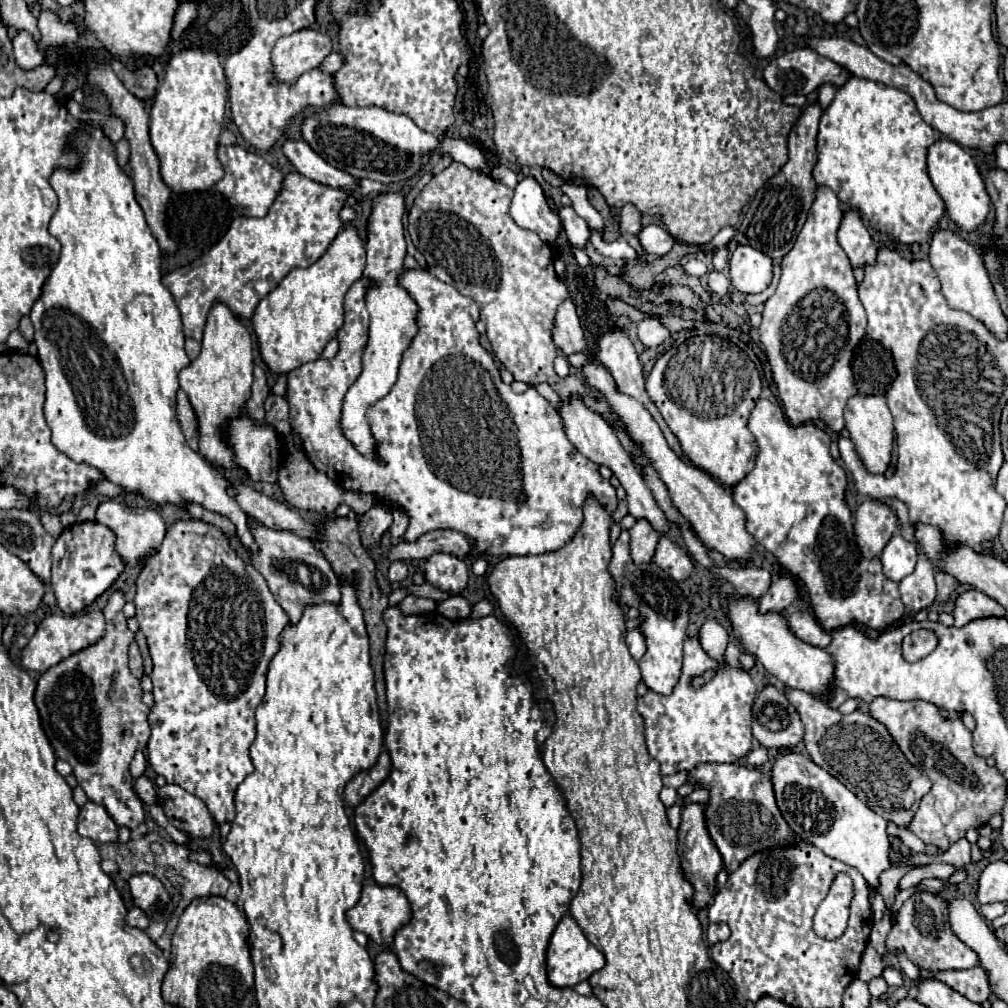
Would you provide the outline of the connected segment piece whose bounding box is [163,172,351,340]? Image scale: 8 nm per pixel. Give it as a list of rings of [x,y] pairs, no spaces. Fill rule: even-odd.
[[[289,172],[283,178],[283,188],[279,190],[279,196],[275,198],[273,206],[269,208],[267,216],[263,218],[249,218],[239,216],[233,220],[225,236],[215,244],[209,254],[203,254],[193,264],[183,266],[167,276],[163,276],[163,284],[169,288],[169,292],[175,298],[175,304],[181,312],[183,320],[183,334],[193,340],[203,338],[203,326],[207,320],[207,314],[215,302],[223,302],[229,306],[229,310],[239,318],[251,318],[255,306],[293,270],[293,268],[307,268],[313,262],[317,262],[323,252],[329,248],[329,244],[335,240],[339,230],[343,228],[343,222],[339,218],[341,208],[345,206],[345,200],[351,196],[351,192],[343,188],[331,188],[325,184],[319,184],[311,178],[301,176],[299,172]]]

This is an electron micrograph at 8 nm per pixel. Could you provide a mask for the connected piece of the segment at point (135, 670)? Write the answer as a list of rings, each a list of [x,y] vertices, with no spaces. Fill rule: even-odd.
[[[133,642],[129,646],[129,668],[131,668],[131,674],[135,678],[143,676],[143,662],[141,662],[141,654],[139,654],[139,648],[137,648],[137,642]]]

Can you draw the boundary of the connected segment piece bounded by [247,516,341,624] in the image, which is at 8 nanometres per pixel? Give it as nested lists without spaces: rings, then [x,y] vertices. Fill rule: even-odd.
[[[249,516],[249,524],[251,524],[251,534],[255,536],[255,542],[257,542],[257,550],[247,552],[247,556],[251,564],[263,574],[271,594],[285,608],[293,624],[297,624],[297,620],[301,618],[305,604],[319,604],[319,602],[337,604],[339,602],[341,598],[339,578],[333,572],[331,564],[325,560],[325,556],[311,544],[311,540],[295,536],[293,532],[287,532],[287,530],[267,528],[251,516]]]

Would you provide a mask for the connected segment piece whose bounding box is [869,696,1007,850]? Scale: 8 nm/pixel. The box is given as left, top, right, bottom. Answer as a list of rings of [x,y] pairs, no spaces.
[[[877,696],[869,702],[869,714],[889,730],[907,760],[921,768],[933,782],[909,824],[909,830],[923,842],[947,850],[965,836],[969,828],[979,828],[987,824],[993,814],[1001,814],[1007,798],[1007,780],[995,766],[987,766],[985,758],[973,752],[971,732],[959,718],[949,720],[935,704],[923,700],[899,702],[887,700],[885,696]]]

